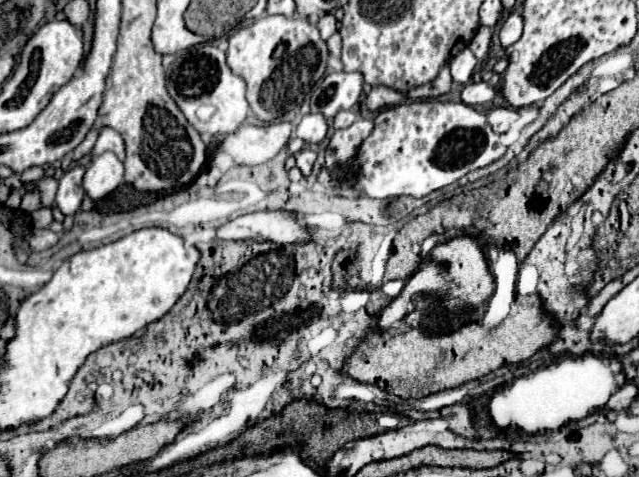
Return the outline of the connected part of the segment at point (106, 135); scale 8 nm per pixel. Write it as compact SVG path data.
M103 129L95 147L93 147L93 153L95 155L101 155L105 151L113 151L121 161L125 159L125 145L123 145L123 139L119 133L115 133L113 129Z

